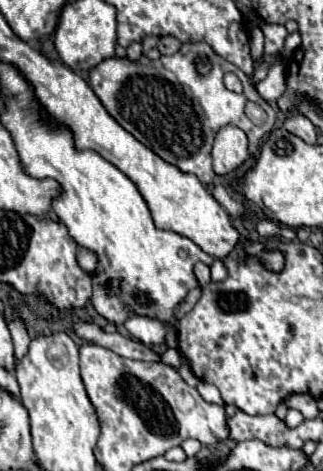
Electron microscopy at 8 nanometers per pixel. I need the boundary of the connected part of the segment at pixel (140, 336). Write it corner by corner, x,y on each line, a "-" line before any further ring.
129,318
125,322
127,332
137,338
139,342
145,342
147,346
157,346
165,342
165,334
167,334
167,326
163,322
157,322
153,318

